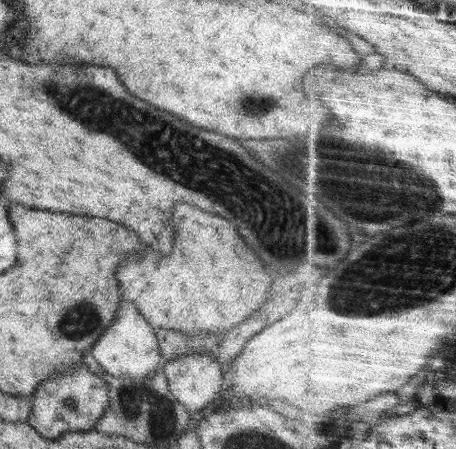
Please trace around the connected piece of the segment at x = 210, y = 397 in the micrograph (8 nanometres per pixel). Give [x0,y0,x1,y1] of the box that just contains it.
[163,352,223,411]

